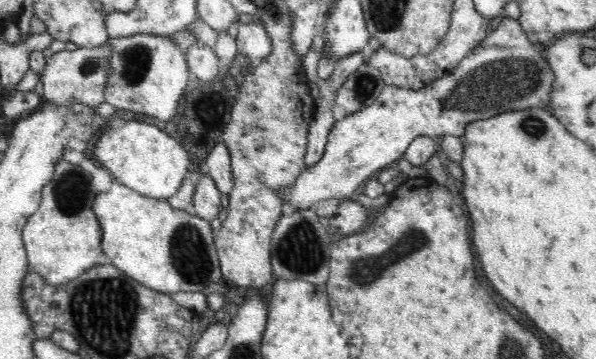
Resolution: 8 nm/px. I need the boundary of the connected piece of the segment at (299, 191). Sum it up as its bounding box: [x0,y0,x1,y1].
[280,18,554,212]

